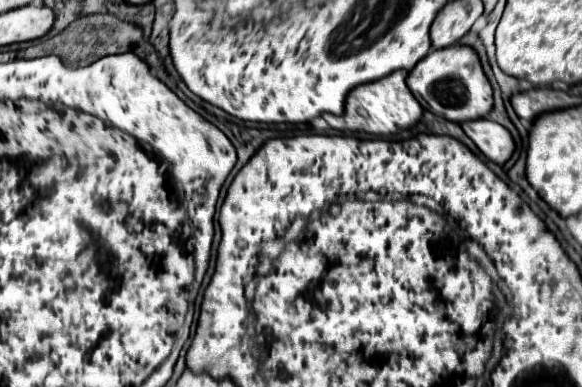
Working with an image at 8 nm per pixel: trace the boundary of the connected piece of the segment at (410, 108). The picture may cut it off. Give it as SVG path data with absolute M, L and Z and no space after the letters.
M398 69L378 81L362 83L348 93L342 115L326 113L322 117L330 123L330 127L338 131L366 131L372 135L390 135L390 133L404 131L422 117L422 107L416 101L416 97L410 93L406 85L406 75L408 71Z

